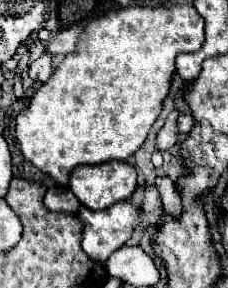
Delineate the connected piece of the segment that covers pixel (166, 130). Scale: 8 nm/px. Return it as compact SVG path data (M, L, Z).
M173 110L167 120L165 126L161 128L161 132L157 134L157 148L159 150L171 150L177 144L177 118L179 118L179 110Z

